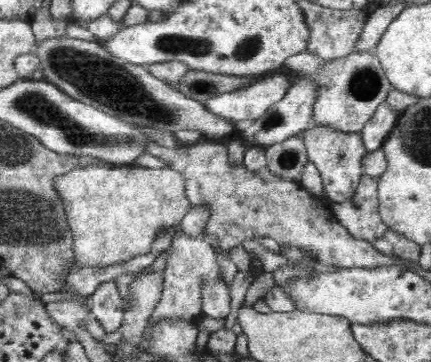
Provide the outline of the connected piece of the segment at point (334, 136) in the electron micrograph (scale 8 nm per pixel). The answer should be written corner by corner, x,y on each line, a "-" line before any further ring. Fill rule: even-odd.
313,126
301,133
309,162
313,163
322,177
322,185
331,203
349,200
364,175
362,158
367,154
360,132
341,132
328,126

